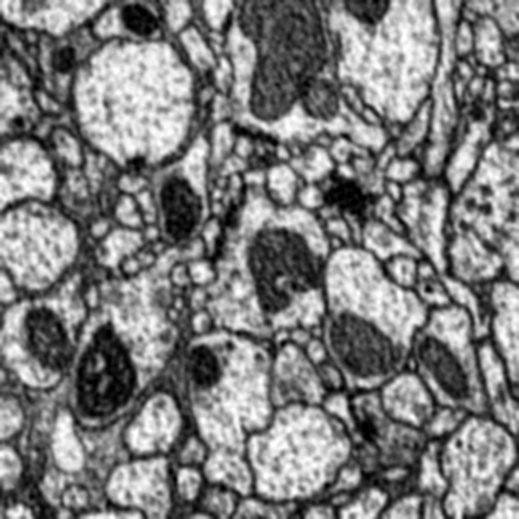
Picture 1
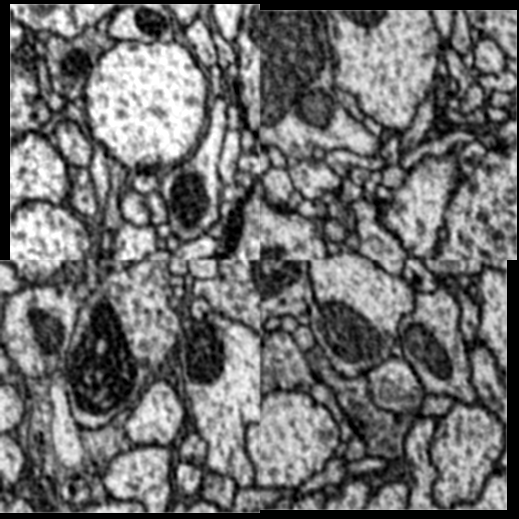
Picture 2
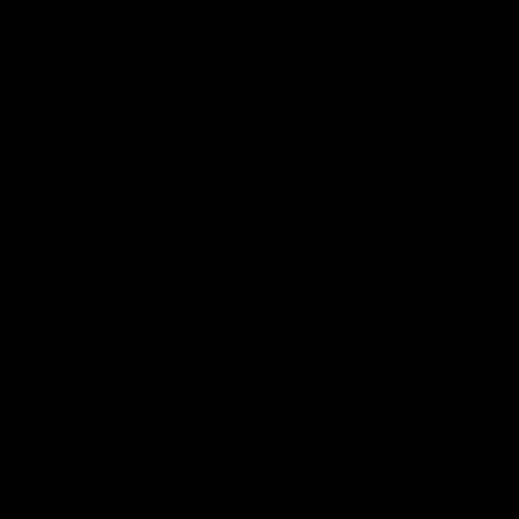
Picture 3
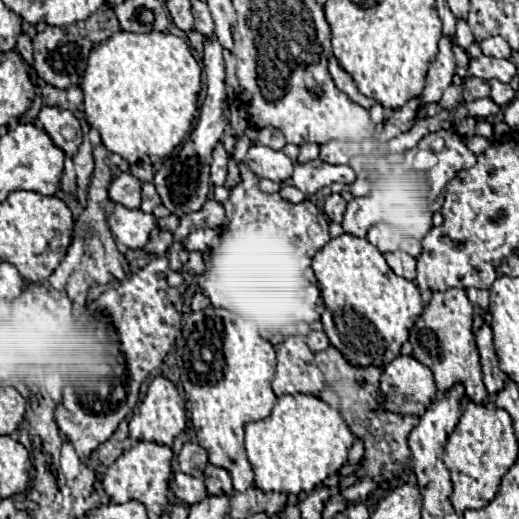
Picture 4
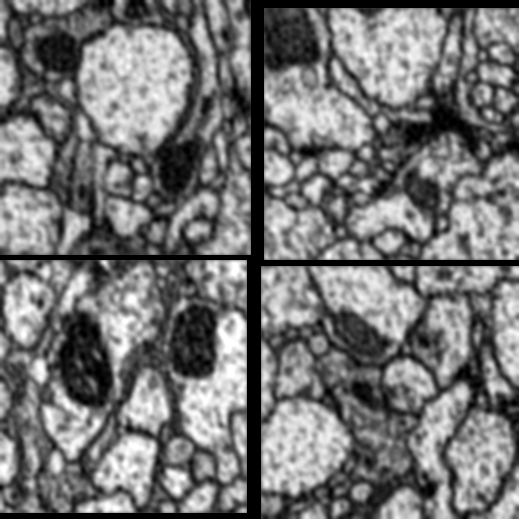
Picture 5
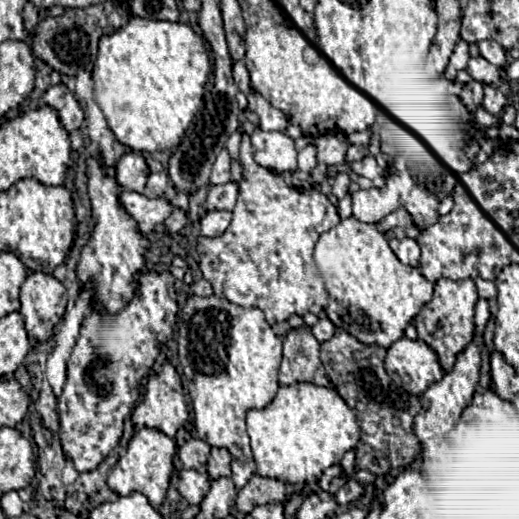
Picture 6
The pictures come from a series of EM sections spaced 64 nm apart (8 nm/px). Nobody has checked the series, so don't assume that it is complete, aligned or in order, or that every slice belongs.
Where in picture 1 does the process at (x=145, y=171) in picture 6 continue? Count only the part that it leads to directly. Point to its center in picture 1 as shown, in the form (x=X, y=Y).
(x=126, y=210)

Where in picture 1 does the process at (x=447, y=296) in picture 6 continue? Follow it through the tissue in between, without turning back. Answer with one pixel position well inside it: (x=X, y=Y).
(x=445, y=348)

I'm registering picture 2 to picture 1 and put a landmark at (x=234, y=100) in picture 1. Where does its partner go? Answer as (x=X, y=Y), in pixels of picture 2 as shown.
(x=243, y=104)

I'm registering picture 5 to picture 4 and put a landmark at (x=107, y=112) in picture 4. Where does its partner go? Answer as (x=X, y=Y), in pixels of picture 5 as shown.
(x=98, y=107)

